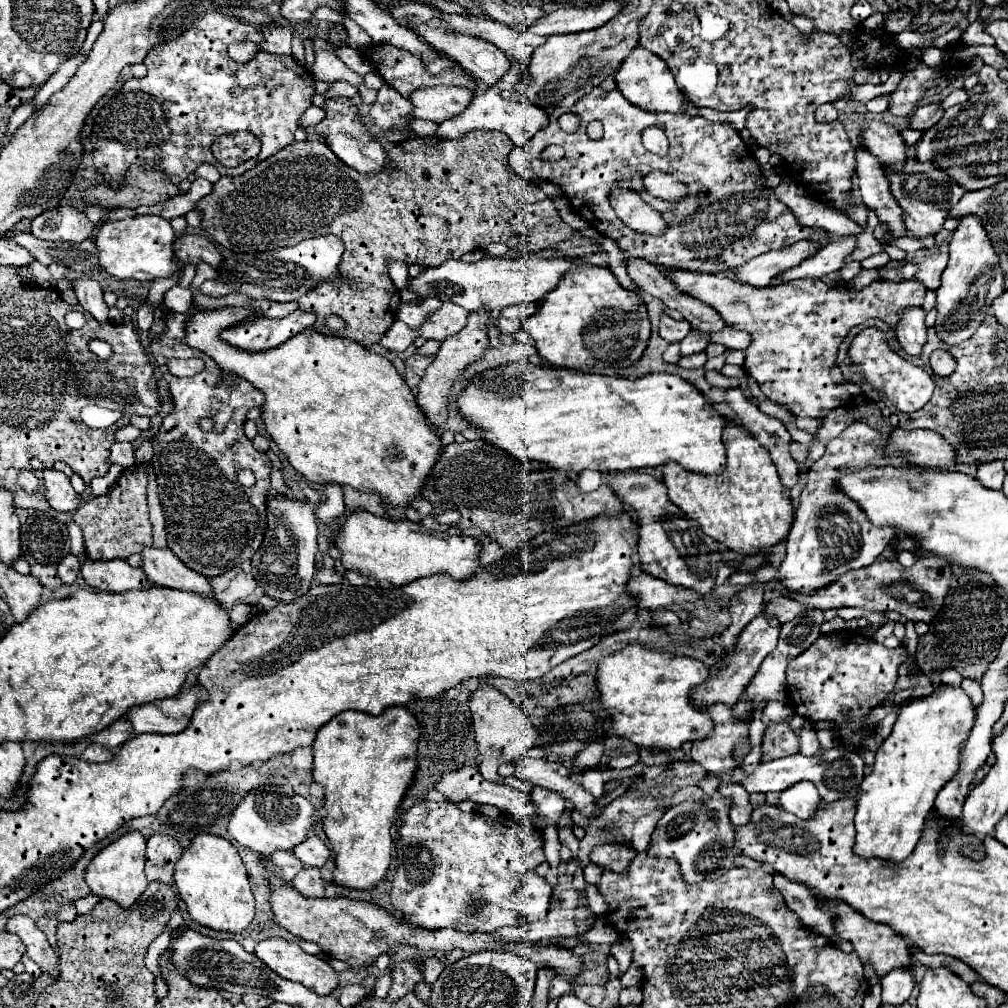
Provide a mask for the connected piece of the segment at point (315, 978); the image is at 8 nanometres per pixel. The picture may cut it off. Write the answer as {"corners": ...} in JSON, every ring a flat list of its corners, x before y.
{"corners":[[268,938,268,940,260,942,254,948,254,954,266,966,270,966,278,976,282,976,286,980,292,980,292,982,300,982,308,990,312,990,312,992,316,992,320,996,328,996,328,994,332,994,340,986,338,972,328,962,324,962,324,960,312,956,312,954,306,954,296,942,290,942,290,940,284,940,284,938]]}

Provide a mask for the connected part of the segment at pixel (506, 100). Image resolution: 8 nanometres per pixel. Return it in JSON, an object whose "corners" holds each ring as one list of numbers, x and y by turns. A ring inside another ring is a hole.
{"corners":[[510,58,510,62,512,62,510,72,502,80,498,80,492,88,488,88,486,92,476,94,472,104,458,118,452,118,452,120,438,124,440,138,460,138,470,130,484,128,484,130,500,130,500,132,508,134,516,146,526,148,530,144,530,140,534,138,534,134,548,126,548,122,550,122,548,114,542,108,532,106,532,102,524,102,524,98,520,98,520,94,516,94,520,64,514,62,514,58]]}

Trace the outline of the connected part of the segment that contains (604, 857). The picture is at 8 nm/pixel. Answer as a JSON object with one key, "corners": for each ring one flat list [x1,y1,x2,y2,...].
{"corners":[[602,844,602,846,594,848,592,862,602,868,608,868,616,874,626,874,628,862,632,862,634,856,636,856,636,852,626,844]]}

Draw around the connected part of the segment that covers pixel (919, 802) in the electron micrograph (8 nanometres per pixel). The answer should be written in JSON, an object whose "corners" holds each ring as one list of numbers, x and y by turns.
{"corners":[[942,686,934,690,928,698,918,698,914,702,906,702,898,712,898,722,894,724,892,734,884,740,884,744,876,752,876,762,872,772,860,784,860,796,856,800,856,842,854,854,860,858,880,858,886,862,902,862,906,860,920,840,924,830,924,822,932,810,934,798,940,792,940,786,956,774,956,766,960,762,960,742,968,738,968,730,972,730,974,722,974,706,962,688]]}

